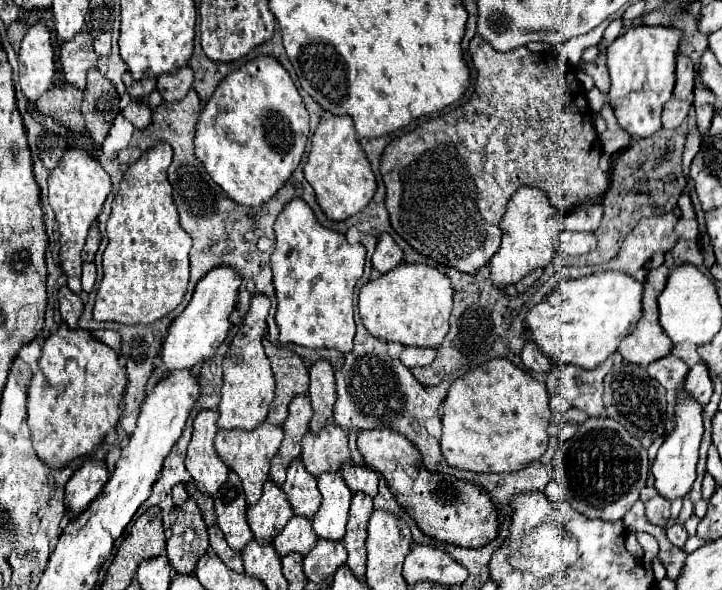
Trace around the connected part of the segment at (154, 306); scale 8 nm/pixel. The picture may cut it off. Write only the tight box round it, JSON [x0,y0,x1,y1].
[92,144,192,324]

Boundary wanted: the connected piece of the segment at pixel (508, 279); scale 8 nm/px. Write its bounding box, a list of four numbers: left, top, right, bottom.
[490,188,562,288]

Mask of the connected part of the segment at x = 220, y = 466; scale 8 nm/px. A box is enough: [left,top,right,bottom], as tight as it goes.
[186,410,230,496]

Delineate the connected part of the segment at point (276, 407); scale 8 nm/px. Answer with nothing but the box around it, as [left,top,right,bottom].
[264,338,308,426]

